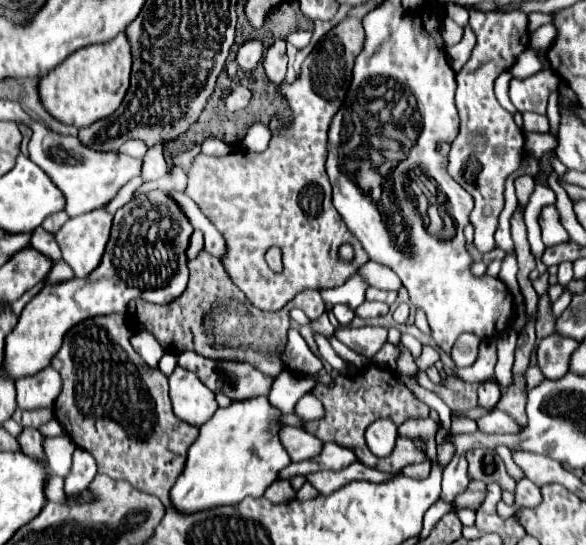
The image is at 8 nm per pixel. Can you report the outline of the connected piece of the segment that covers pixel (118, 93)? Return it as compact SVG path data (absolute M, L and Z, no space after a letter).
M121 32L105 44L93 44L79 48L65 58L57 68L39 78L37 90L45 110L59 122L75 128L91 126L93 122L111 116L129 88L131 74L131 46L127 36Z

